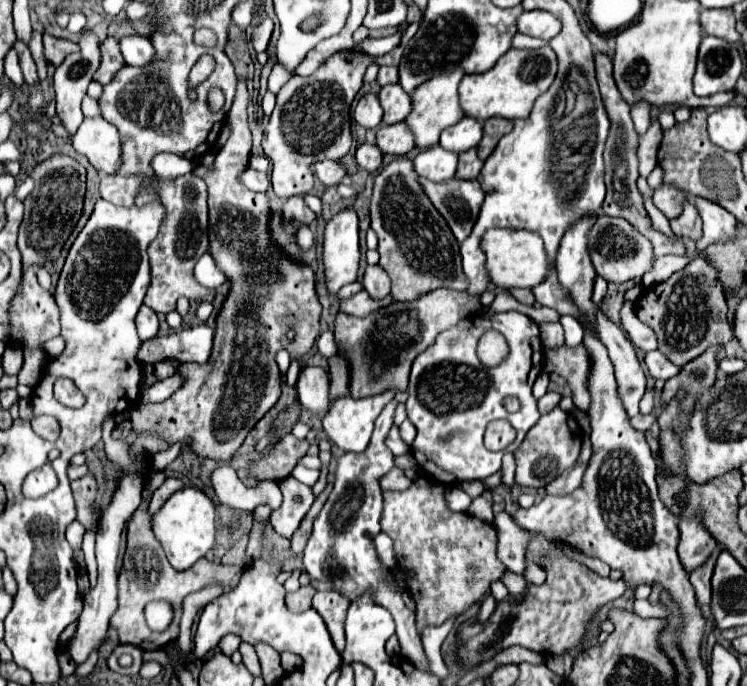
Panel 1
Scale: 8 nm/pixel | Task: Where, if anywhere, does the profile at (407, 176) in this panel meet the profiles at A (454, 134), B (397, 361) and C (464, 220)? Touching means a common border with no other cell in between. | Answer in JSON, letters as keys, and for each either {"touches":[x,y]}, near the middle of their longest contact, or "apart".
{"A":"apart","B":{"touches":[428,292]},"C":{"touches":[438,211]}}

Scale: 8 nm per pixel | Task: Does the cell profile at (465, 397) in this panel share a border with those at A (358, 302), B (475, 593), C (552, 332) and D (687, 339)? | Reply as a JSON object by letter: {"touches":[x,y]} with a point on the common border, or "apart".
{"A":"apart","B":{"touches":[434,479]},"C":{"touches":[540,338]},"D":"apart"}

